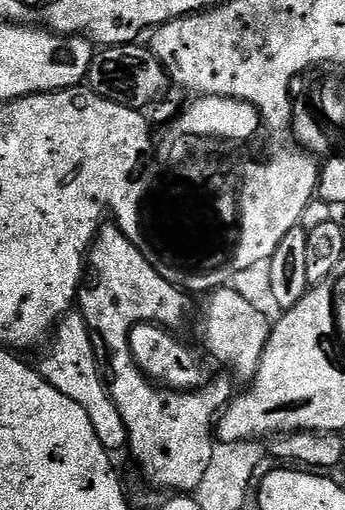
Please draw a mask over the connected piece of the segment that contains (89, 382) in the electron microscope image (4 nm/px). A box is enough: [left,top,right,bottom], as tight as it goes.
[36,312,127,451]

